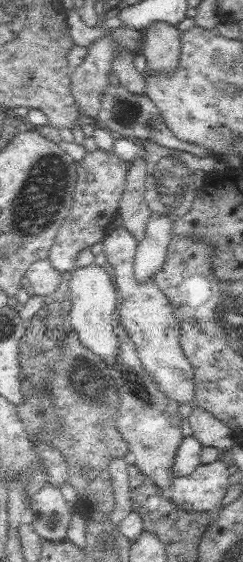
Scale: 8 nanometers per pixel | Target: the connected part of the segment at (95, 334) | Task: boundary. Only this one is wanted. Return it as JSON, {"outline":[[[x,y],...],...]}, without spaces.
{"outline":[[[88,265],[84,269],[74,267],[70,271],[70,281],[66,281],[64,289],[68,291],[68,297],[72,301],[72,309],[68,315],[68,321],[72,325],[72,329],[76,331],[80,343],[92,351],[92,355],[100,357],[102,361],[116,363],[118,355],[120,355],[120,343],[118,343],[118,335],[116,335],[116,321],[114,321],[114,305],[116,305],[116,293],[114,287],[106,275],[106,271],[98,265]]]}

